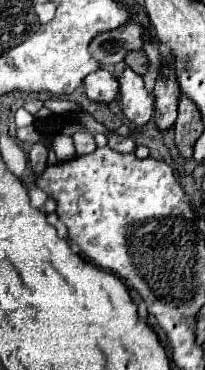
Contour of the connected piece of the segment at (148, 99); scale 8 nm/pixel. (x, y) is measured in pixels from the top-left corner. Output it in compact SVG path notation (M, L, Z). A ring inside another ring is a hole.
M129 67L121 73L119 83L121 83L119 101L125 117L135 125L143 127L153 117L153 111L155 111L153 95L145 89L143 79L137 73L133 73Z

